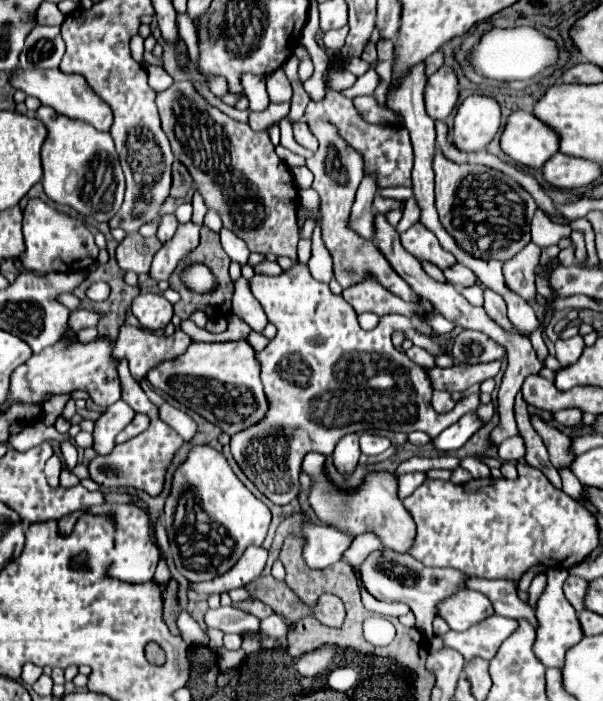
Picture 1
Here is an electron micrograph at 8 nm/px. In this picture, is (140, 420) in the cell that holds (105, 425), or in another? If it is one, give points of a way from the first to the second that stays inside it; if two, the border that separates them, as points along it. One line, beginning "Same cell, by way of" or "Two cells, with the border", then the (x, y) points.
Two cells, with the border (115, 444), (116, 436), (133, 420), (135, 413)

